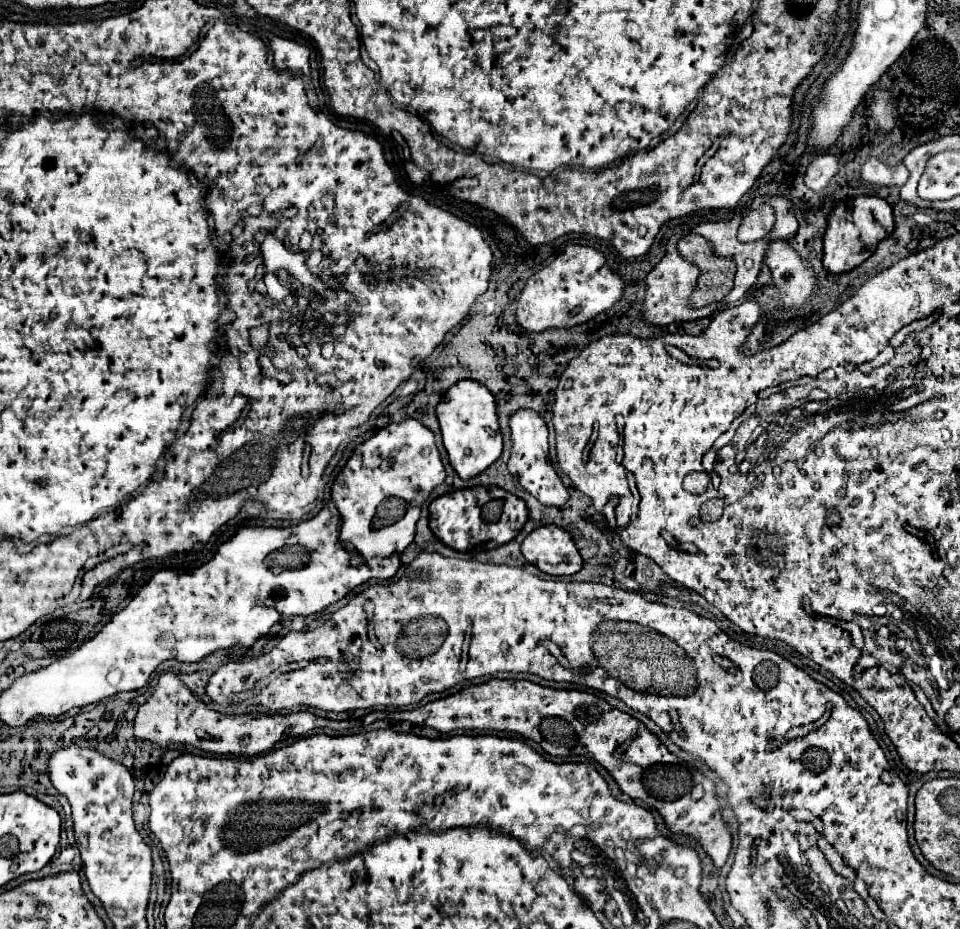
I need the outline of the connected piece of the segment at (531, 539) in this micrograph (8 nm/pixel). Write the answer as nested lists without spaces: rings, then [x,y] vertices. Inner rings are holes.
[[[554,524],[532,530],[522,542],[522,554],[550,576],[572,576],[582,568],[582,558],[570,532]]]

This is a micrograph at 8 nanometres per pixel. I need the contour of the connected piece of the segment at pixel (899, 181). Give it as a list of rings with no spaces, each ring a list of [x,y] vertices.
[[[870,158],[864,166],[862,166],[862,178],[866,182],[878,184],[878,186],[886,186],[886,188],[902,188],[908,180],[908,170],[904,168],[894,168],[894,166],[886,166],[876,158]]]

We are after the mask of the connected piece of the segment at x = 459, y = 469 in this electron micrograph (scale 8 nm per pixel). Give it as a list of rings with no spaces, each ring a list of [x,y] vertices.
[[[460,380],[440,400],[436,406],[436,416],[440,422],[444,448],[448,450],[450,464],[462,480],[478,476],[502,454],[502,436],[496,418],[496,400],[490,390],[478,380]]]

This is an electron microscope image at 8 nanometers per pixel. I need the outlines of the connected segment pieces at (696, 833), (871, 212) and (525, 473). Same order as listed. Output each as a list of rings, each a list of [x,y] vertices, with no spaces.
[[[493,678],[490,679],[490,682],[484,682],[480,686],[468,686],[458,694],[434,700],[434,702],[418,708],[418,710],[412,710],[412,712],[408,712],[408,720],[412,720],[414,724],[426,724],[430,728],[436,728],[438,732],[450,732],[450,730],[456,730],[456,728],[516,732],[516,734],[540,744],[542,750],[550,756],[570,756],[570,754],[586,756],[588,760],[600,762],[610,772],[610,776],[618,782],[618,786],[624,794],[628,794],[634,800],[644,802],[650,808],[656,808],[664,816],[664,822],[672,832],[686,832],[686,834],[694,836],[696,840],[700,840],[700,844],[704,846],[704,850],[712,858],[714,866],[718,866],[718,868],[724,866],[724,862],[730,854],[732,830],[730,830],[728,822],[722,816],[722,808],[720,808],[718,796],[716,796],[716,784],[702,776],[704,794],[702,794],[702,798],[694,800],[692,798],[694,768],[688,766],[686,762],[682,762],[672,752],[668,752],[668,748],[660,742],[660,738],[656,734],[652,734],[642,722],[638,722],[636,718],[632,718],[626,712],[620,712],[620,710],[612,708],[606,700],[602,700],[594,694],[580,692],[580,690],[554,690],[554,688],[540,686],[540,684],[534,684],[534,682],[528,682],[528,680]]]
[[[858,196],[848,202],[840,202],[828,218],[828,230],[824,234],[824,268],[830,274],[844,274],[860,266],[876,246],[888,238],[894,230],[892,208],[886,200],[876,196]]]
[[[522,408],[510,416],[510,434],[512,434],[512,452],[508,460],[510,474],[544,506],[562,506],[568,500],[568,490],[554,472],[548,460],[548,428],[536,410]]]

